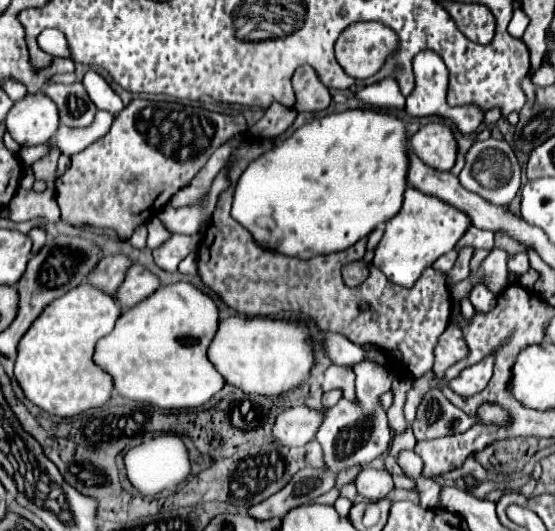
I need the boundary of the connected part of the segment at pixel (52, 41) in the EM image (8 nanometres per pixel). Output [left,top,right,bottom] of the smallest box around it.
[38,29,70,59]

